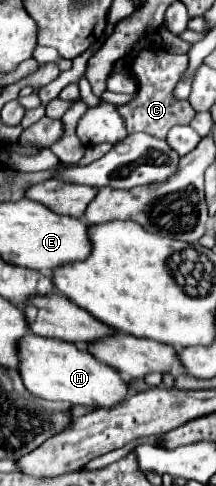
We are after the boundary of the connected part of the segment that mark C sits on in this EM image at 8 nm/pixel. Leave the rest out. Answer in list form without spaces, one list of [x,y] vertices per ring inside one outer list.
[[[161,47],[151,49],[151,53],[139,53],[133,59],[131,73],[139,81],[137,99],[133,99],[127,105],[117,107],[127,123],[127,133],[143,131],[143,133],[149,133],[153,137],[165,139],[167,131],[173,125],[189,125],[191,123],[191,119],[195,117],[193,107],[187,101],[173,97],[173,89],[175,89],[177,81],[181,79],[181,75],[185,73],[185,69],[187,69],[187,55],[175,55],[175,53],[169,53]]]

